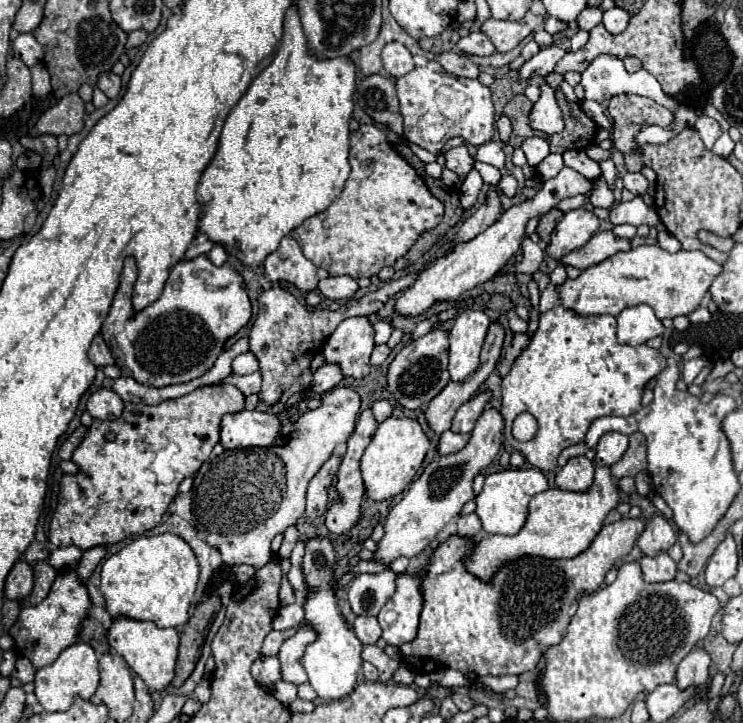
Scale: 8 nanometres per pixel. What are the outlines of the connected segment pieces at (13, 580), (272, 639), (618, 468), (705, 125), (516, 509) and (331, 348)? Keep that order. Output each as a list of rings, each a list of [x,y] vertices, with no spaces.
[[[23,558],[15,562],[7,580],[5,580],[5,596],[11,600],[23,600],[33,590],[33,568]]]
[[[289,628],[289,630],[283,630],[283,632],[271,630],[271,632],[267,634],[267,638],[265,638],[265,642],[263,642],[261,654],[263,654],[263,656],[277,656],[281,644],[283,644],[287,638],[291,638],[291,634],[295,634],[295,628]]]
[[[635,432],[629,436],[629,448],[623,454],[619,462],[611,466],[613,478],[625,478],[625,476],[635,476],[637,472],[647,468],[647,458],[645,458],[645,436],[641,432]]]
[[[699,116],[693,128],[697,130],[697,134],[701,136],[703,144],[705,144],[709,150],[713,148],[715,140],[721,136],[721,128],[719,128],[717,120],[715,120],[715,118],[709,118],[709,116]]]
[[[521,468],[521,470],[503,470],[503,472],[495,472],[495,474],[489,474],[485,478],[485,486],[483,490],[477,494],[475,498],[475,514],[479,516],[481,524],[483,524],[483,530],[487,534],[505,534],[505,536],[511,536],[511,534],[517,534],[523,524],[525,524],[525,518],[527,518],[527,504],[529,500],[547,490],[547,478],[541,470],[537,468]]]
[[[355,316],[343,320],[323,346],[327,362],[339,362],[345,376],[363,378],[371,368],[371,352],[375,348],[375,330],[369,318]]]

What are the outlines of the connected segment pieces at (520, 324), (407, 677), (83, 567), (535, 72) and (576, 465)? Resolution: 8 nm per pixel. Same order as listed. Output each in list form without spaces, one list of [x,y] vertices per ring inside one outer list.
[[[515,310],[507,312],[509,327],[513,333],[526,333],[528,330],[528,322],[519,318]]]
[[[401,664],[401,666],[399,666],[399,670],[395,672],[393,680],[395,680],[395,682],[399,682],[399,684],[407,684],[407,686],[409,686],[409,684],[413,684],[415,674],[413,674],[407,666],[403,666],[403,664]]]
[[[95,546],[95,548],[89,548],[83,552],[79,564],[77,564],[77,576],[79,580],[87,582],[87,578],[91,576],[91,572],[95,570],[95,566],[105,558],[107,554],[107,546]]]
[[[551,44],[547,48],[541,48],[529,62],[525,62],[519,70],[521,78],[529,78],[529,76],[545,76],[549,72],[553,72],[555,64],[563,58],[565,48]]]
[[[585,456],[571,458],[555,476],[555,482],[561,490],[569,492],[587,492],[593,484],[593,472],[595,466]]]

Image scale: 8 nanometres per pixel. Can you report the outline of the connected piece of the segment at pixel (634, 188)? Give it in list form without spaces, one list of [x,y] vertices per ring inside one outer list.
[[[625,172],[623,184],[625,184],[625,188],[627,188],[629,192],[633,192],[633,194],[637,194],[637,196],[643,196],[645,190],[647,190],[647,186],[649,186],[647,178],[645,178],[641,172]]]

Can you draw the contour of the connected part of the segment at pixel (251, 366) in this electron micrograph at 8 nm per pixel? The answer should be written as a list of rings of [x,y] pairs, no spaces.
[[[245,352],[245,354],[239,354],[233,360],[231,368],[233,368],[235,374],[251,374],[251,372],[257,372],[259,370],[259,360],[255,358],[253,352]]]

